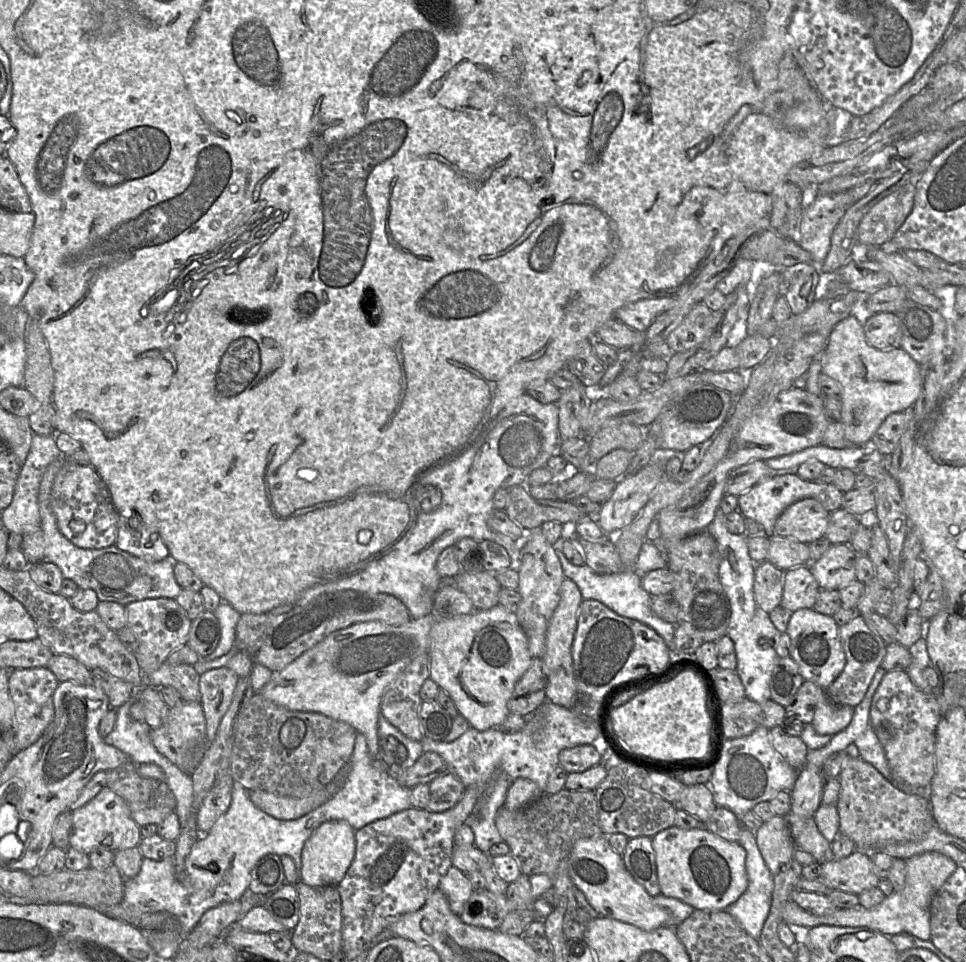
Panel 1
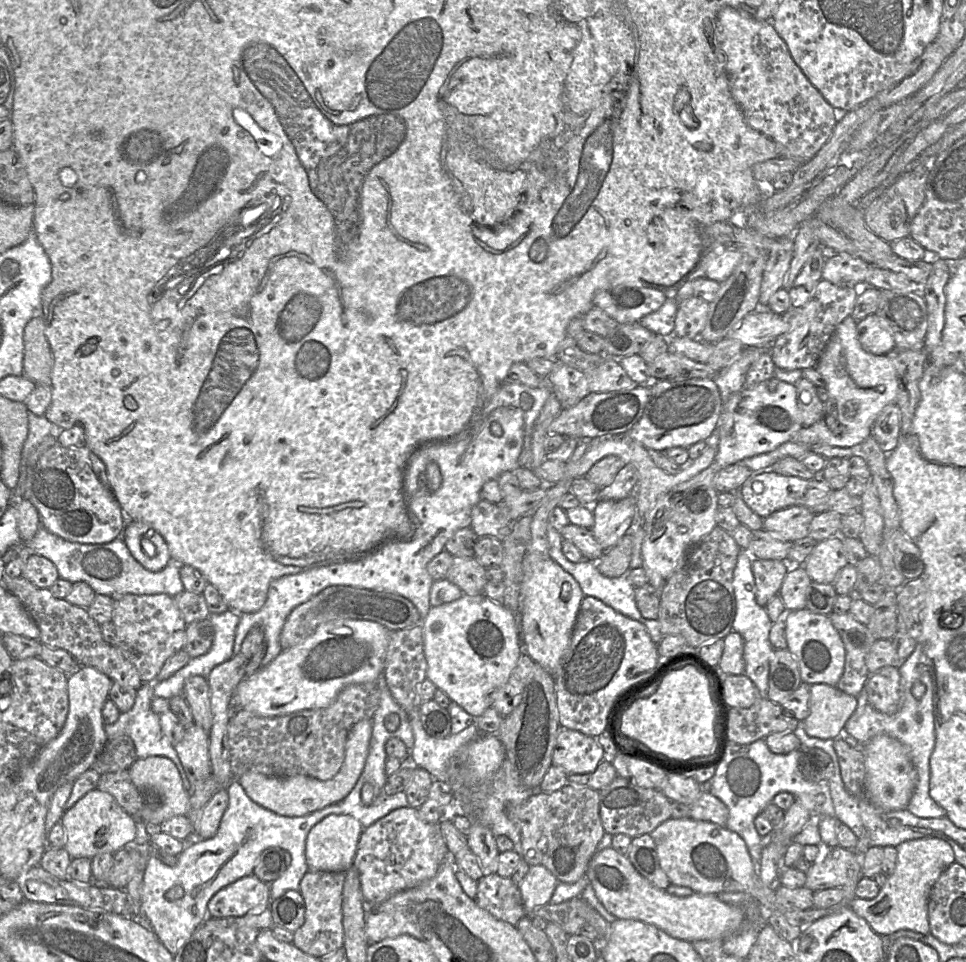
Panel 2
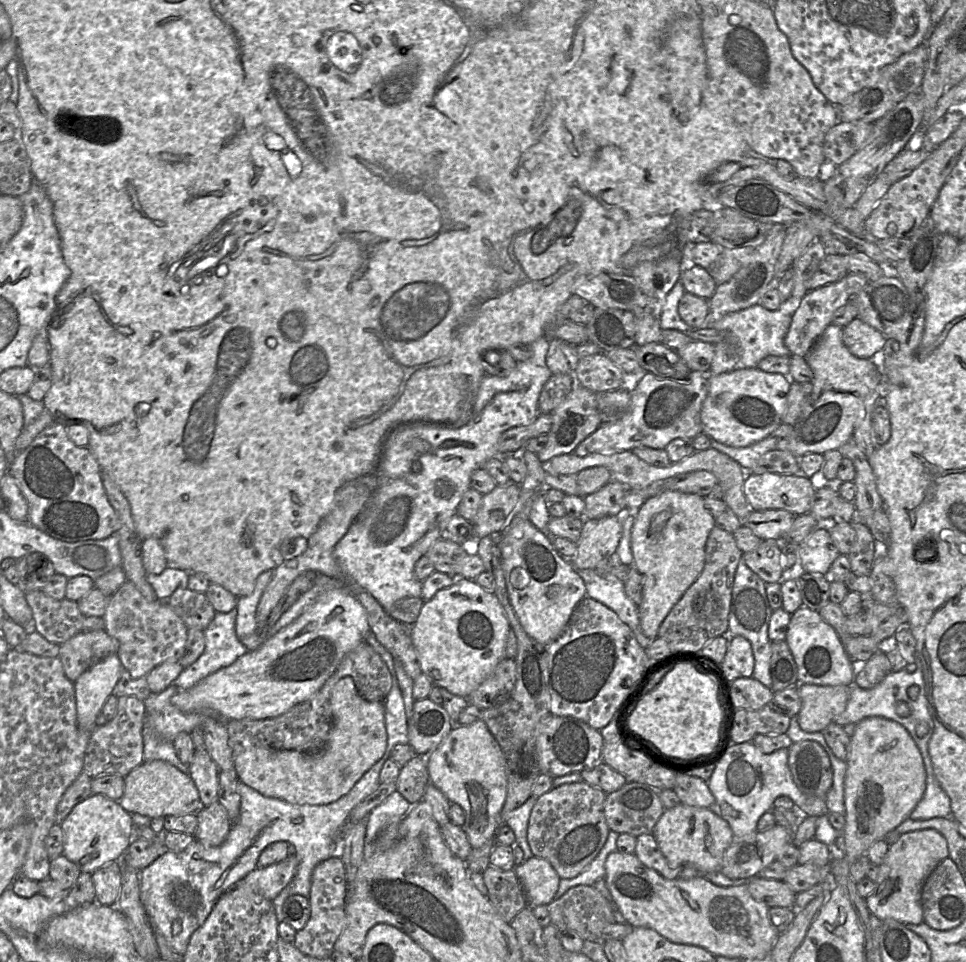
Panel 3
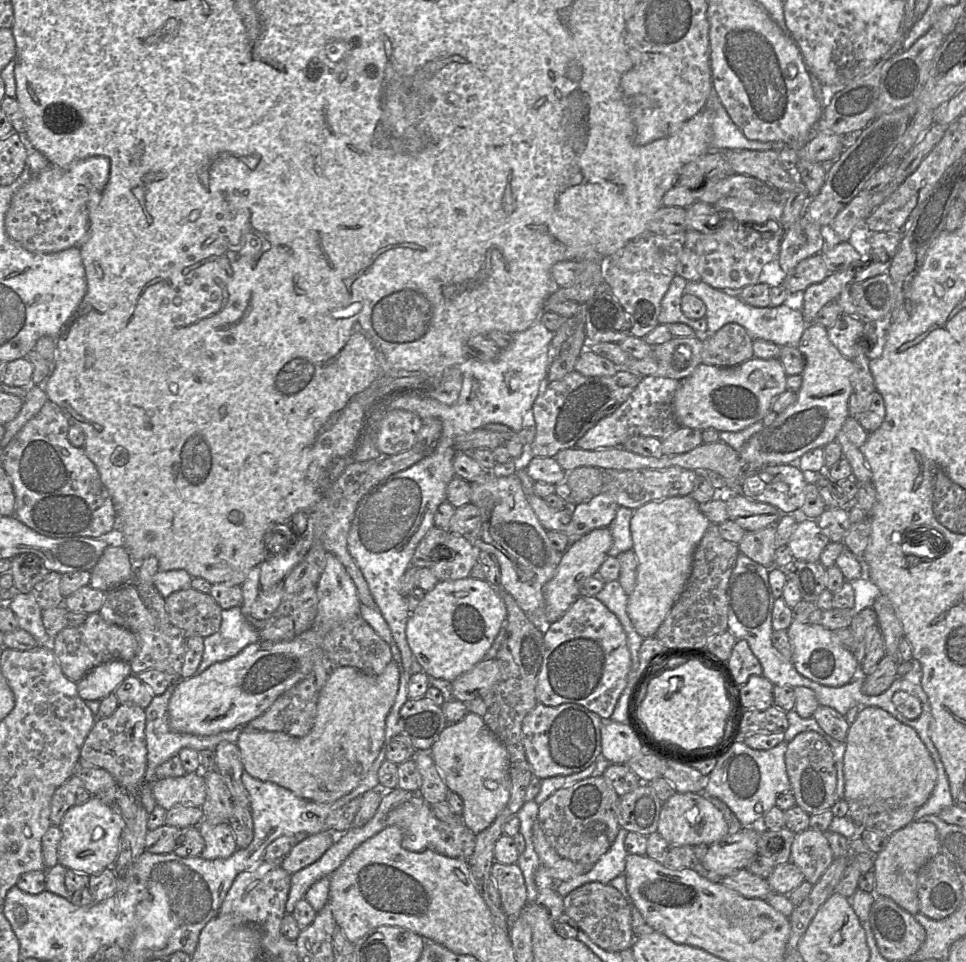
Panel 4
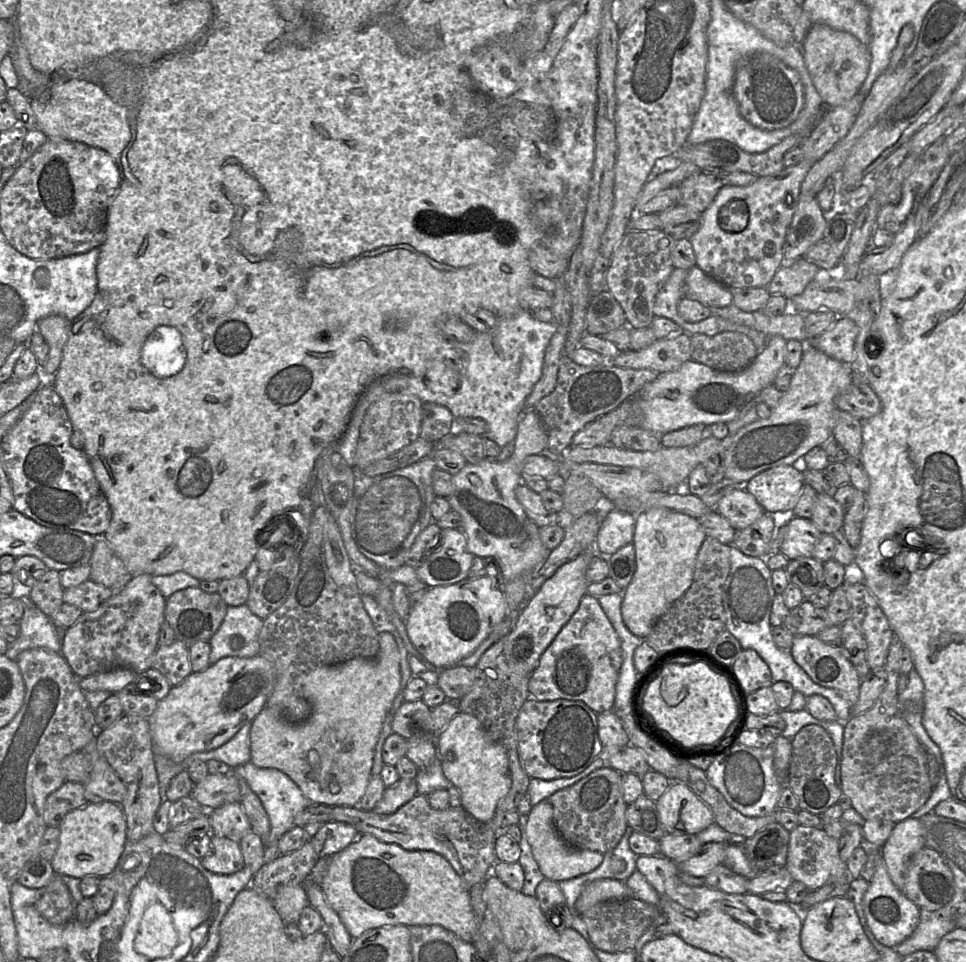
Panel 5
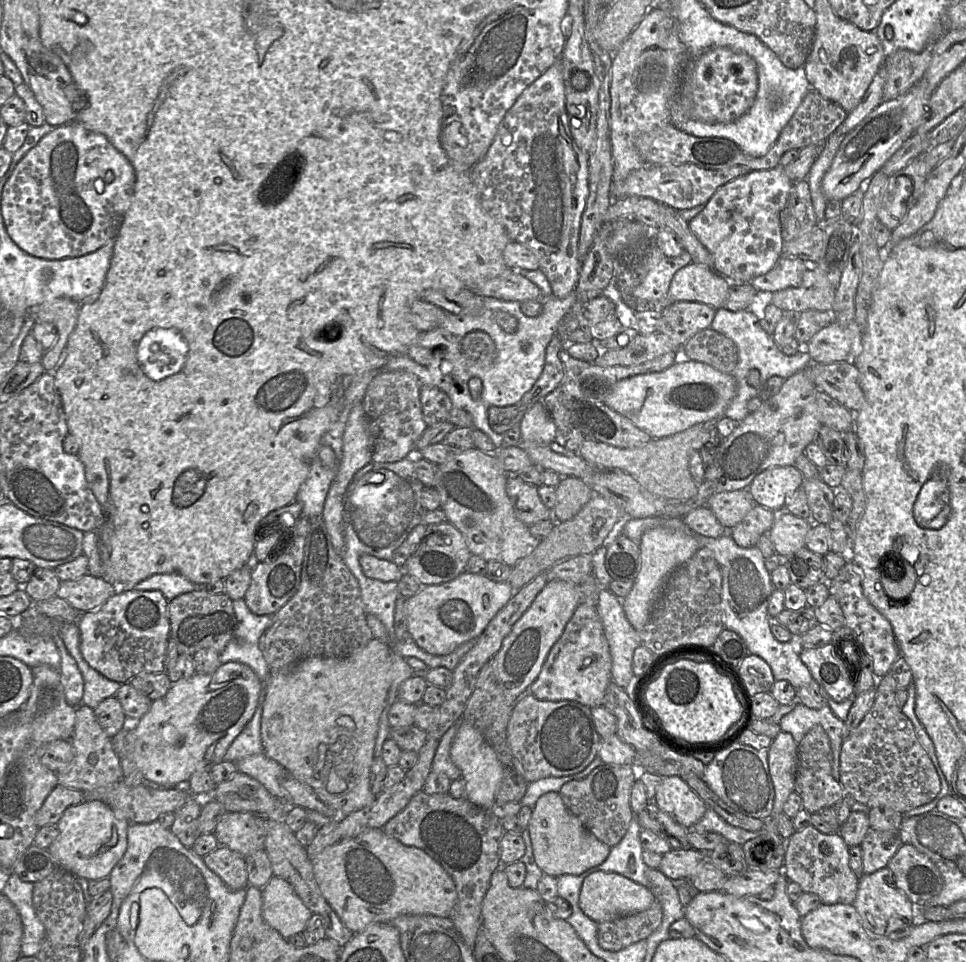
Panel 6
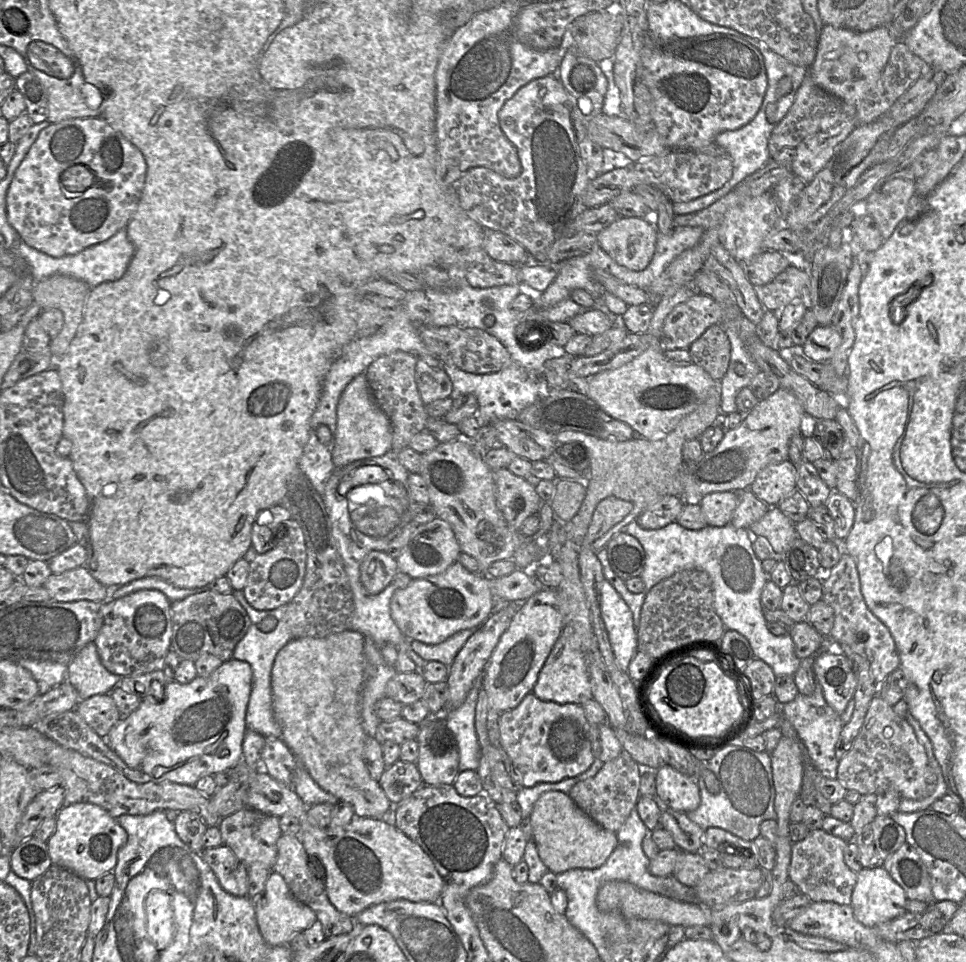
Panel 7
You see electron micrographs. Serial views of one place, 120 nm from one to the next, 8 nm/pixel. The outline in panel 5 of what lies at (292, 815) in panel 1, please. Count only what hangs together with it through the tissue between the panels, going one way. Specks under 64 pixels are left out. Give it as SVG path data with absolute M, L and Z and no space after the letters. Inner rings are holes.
M388 632L379 633L379 651L374 658L354 658L346 662L334 665L321 666L311 671L303 681L302 694L311 706L311 715L302 723L290 723L286 721L277 709L265 706L259 714L251 721L250 725L250 762L260 768L274 768L285 773L301 790L304 796L313 804L326 806L356 807L363 797L368 782L371 778L371 769L383 723L393 702L400 690L401 672L399 663L399 650L392 634ZM335 781L339 786L337 793L330 791L329 785Z

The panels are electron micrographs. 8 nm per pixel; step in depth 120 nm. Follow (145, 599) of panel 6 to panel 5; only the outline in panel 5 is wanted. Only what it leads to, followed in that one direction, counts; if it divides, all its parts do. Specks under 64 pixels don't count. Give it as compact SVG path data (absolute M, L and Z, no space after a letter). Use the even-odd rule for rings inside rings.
M148 574L132 579L96 610L82 613L79 620L63 631L60 653L79 678L116 668L129 668L136 674L152 668L159 646L159 631L165 621L166 599Z

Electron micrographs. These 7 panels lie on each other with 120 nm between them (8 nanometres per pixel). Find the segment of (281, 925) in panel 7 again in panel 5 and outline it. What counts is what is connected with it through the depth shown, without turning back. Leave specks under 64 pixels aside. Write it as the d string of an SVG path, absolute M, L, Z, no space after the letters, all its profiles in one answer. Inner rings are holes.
M296 884L280 885L272 903L285 924L297 923L302 910L309 905L304 885Z

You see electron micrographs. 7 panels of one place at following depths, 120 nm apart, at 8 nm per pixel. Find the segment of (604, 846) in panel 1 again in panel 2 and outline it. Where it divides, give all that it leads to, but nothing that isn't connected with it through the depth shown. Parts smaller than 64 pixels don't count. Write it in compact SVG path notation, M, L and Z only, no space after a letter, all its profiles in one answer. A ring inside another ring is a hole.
M612 847L593 855L585 876L597 899L616 918L652 924L668 935L690 943L696 940L724 940L729 934L739 931L747 921L747 914L742 907L726 903L717 895L693 893L678 897L657 888L635 869L626 855Z

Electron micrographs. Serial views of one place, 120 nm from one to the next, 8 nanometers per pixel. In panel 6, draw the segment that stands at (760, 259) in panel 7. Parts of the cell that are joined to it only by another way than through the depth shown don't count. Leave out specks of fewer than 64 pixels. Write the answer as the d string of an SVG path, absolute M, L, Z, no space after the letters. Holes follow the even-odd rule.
M782 255L769 272L753 278L750 284L758 292L770 293L790 287L799 287L806 270L804 261L801 259Z

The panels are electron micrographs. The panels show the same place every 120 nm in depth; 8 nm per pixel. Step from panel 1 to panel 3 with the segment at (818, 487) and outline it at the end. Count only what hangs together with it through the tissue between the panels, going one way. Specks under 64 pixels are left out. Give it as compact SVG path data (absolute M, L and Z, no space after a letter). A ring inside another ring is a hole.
M746 472L744 495L751 510L782 509L794 515L810 513L815 488L810 478L799 474Z

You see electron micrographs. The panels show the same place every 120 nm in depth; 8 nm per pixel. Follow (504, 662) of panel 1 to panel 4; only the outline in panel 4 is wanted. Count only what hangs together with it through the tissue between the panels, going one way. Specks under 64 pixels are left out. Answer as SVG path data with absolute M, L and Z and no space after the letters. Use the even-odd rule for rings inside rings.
M469 576L438 581L409 614L406 638L423 672L452 682L483 659L506 621L507 609L502 593L486 580Z

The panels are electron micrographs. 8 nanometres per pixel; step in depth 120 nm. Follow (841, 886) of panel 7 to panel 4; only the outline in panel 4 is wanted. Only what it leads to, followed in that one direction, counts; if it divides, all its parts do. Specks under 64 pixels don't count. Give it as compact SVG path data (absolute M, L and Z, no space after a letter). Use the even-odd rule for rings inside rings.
M810 828L795 834L790 862L803 873L805 881L815 885L834 860L824 832Z

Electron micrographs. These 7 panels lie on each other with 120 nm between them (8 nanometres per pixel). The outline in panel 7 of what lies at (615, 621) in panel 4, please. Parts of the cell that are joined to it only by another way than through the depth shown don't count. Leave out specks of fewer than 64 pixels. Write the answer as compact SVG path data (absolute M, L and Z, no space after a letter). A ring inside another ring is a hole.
M564 626L538 674L532 693L541 701L551 701L558 704L583 705L586 701L593 699L589 674L584 654L581 651L580 638L570 626Z

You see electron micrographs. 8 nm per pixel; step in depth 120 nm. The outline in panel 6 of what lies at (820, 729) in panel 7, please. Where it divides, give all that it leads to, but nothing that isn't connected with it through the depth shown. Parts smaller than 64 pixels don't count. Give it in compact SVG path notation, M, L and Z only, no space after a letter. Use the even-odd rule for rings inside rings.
M798 702L790 713L781 718L779 726L781 731L790 733L797 744L811 728L821 726L830 740L832 776L836 781L840 781L840 750L843 743L844 721L832 712L828 704L821 709L812 709Z

